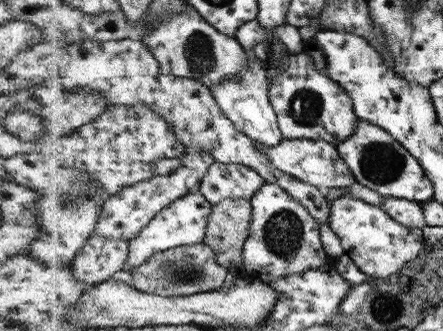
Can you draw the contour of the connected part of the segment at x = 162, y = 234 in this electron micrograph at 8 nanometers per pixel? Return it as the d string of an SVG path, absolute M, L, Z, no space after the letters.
M200 191L192 193L173 202L136 238L130 242L130 258L125 275L128 276L136 267L143 266L156 254L166 252L179 246L204 243L207 237L209 221L213 213L213 202Z

